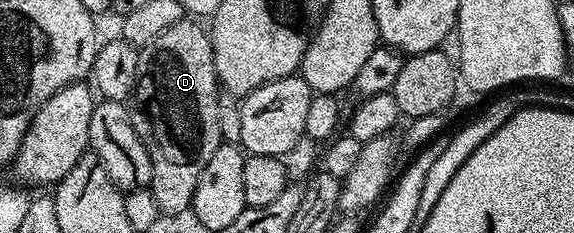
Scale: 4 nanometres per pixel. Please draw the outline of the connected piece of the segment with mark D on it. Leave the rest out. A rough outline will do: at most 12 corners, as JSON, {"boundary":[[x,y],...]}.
{"boundary":[[172,24],[128,102],[163,215],[223,143],[212,40]]}

